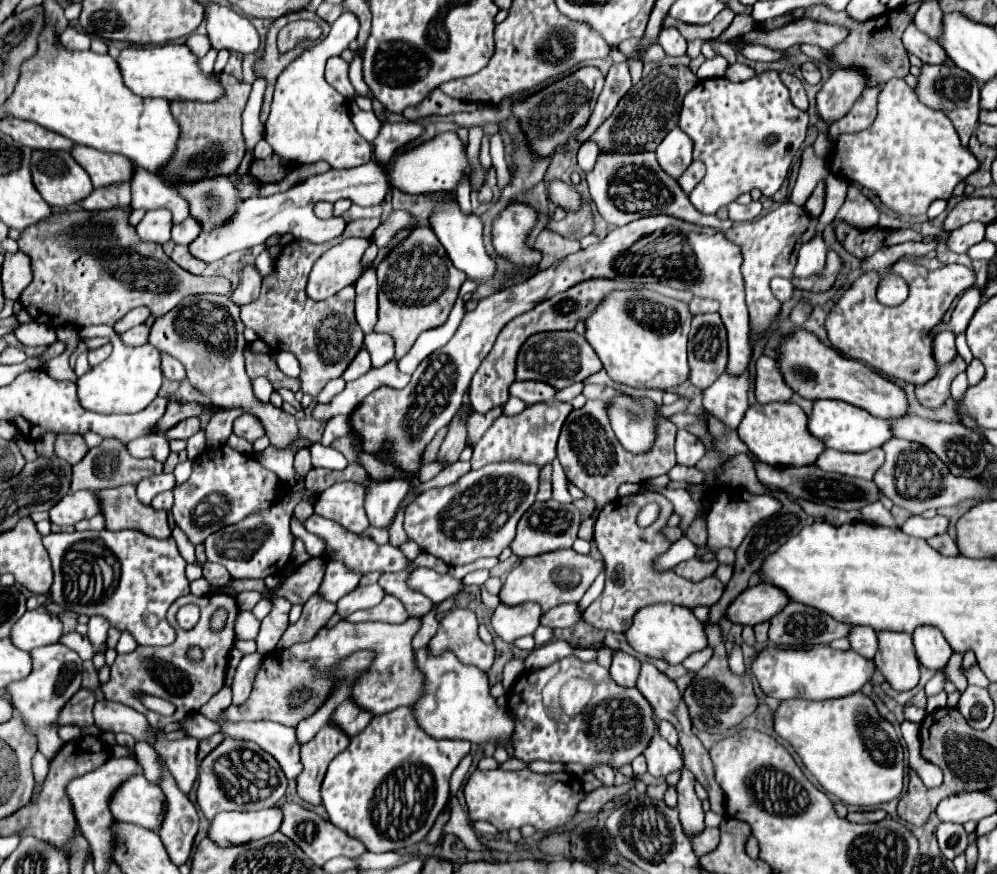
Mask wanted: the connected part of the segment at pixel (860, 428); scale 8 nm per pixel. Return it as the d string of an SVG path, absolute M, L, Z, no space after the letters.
M816 401L812 407L812 415L808 417L808 431L812 437L820 439L826 449L844 451L844 453L864 453L870 449L882 447L890 435L890 423L870 415L864 409L858 409L844 401Z

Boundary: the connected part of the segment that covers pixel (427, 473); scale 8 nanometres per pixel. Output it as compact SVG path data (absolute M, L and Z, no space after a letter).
M440 462L425 464L420 469L419 480L424 483L434 478L446 465Z

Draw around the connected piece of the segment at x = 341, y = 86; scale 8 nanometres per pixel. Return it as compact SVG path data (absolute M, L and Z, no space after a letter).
M330 57L326 63L326 81L346 99L354 97L354 87L348 79L348 63L342 57Z

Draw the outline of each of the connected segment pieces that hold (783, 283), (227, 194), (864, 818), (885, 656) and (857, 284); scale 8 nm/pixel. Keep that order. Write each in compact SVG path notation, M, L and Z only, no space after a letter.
M784 277L772 279L770 287L772 287L772 293L774 293L782 303L788 301L788 299L792 297L792 293L794 293L794 285L792 285L788 279L784 279Z
M228 177L204 179L192 185L176 185L176 189L188 199L190 213L200 219L202 227L214 227L238 205L238 191Z
M878 809L878 811L854 811L854 813L848 813L848 821L852 823L876 823L876 821L882 821L886 817L886 811Z
M880 631L874 663L894 689L906 691L918 685L920 663L916 659L910 633Z
M900 259L894 269L910 285L908 299L898 307L884 307L876 299L880 277L873 271L860 275L844 295L834 303L826 317L826 333L834 349L842 355L864 361L868 367L880 371L888 379L900 379L912 385L924 385L936 377L938 365L932 353L934 327L942 323L942 317L950 309L956 295L970 289L976 281L974 271L964 265L944 265L936 271L928 271L908 259Z

